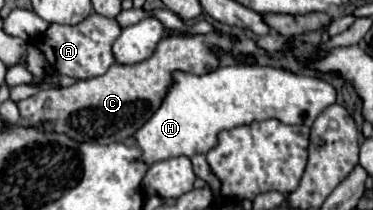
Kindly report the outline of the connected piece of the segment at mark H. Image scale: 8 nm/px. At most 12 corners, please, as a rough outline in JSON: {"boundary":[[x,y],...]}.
{"boundary":[[258,65],[174,73],[136,133],[144,163],[224,129],[312,125],[334,85]]}

